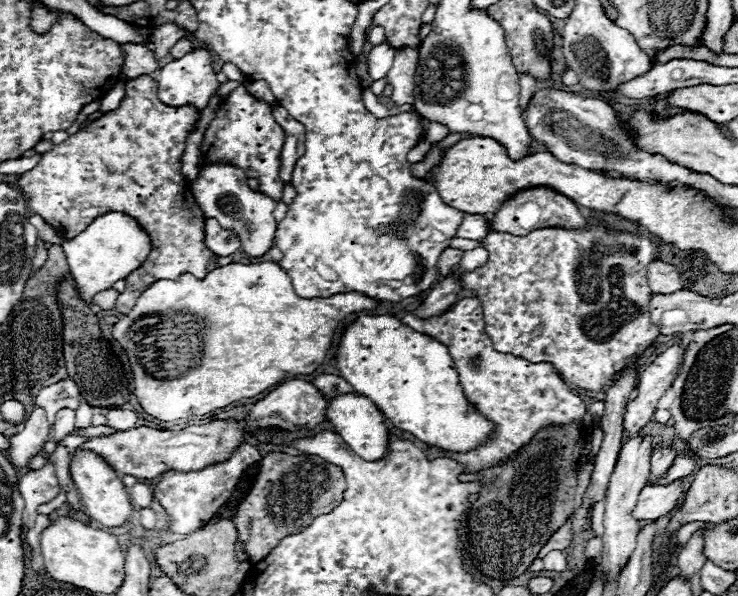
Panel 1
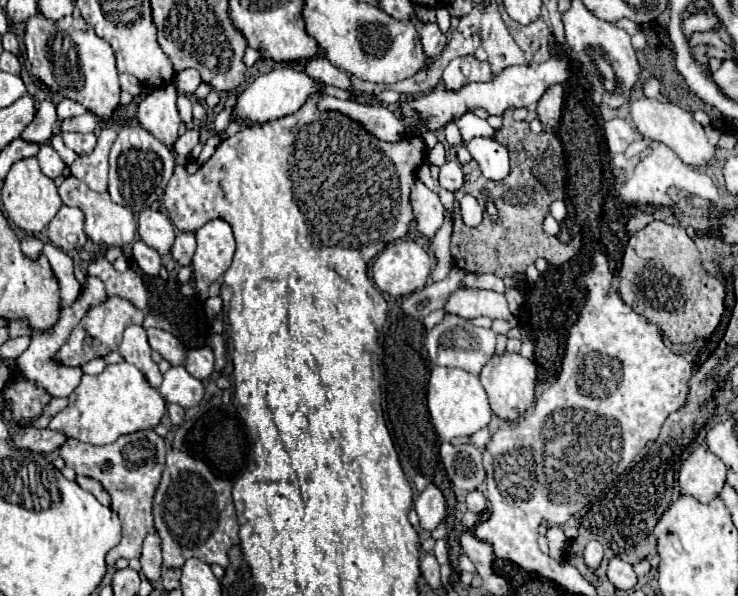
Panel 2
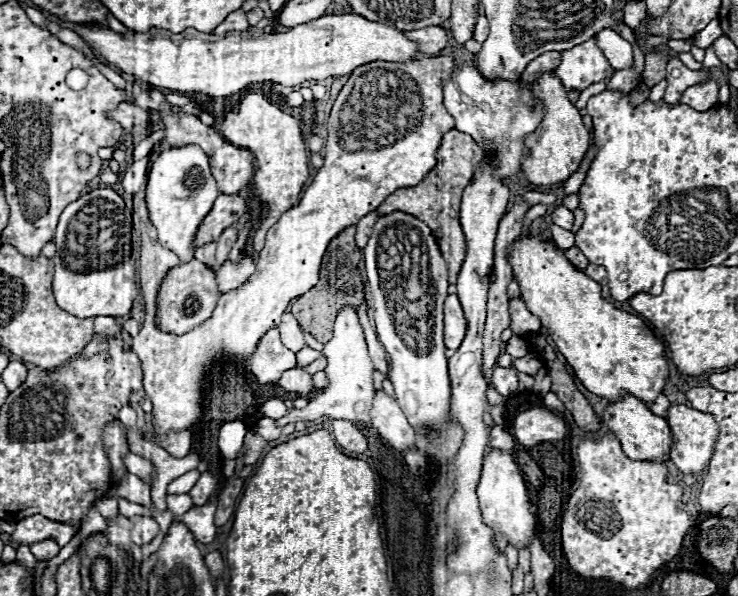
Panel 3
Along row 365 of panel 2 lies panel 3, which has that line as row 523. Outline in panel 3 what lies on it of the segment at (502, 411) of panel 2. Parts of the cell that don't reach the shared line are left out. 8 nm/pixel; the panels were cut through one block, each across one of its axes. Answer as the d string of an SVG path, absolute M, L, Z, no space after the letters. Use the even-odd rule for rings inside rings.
M498 448L490 450L490 454L484 458L482 478L478 484L478 500L480 500L482 518L494 530L494 534L504 534L508 538L508 544L514 544L516 548L530 544L530 538L534 536L536 520L534 514L530 512L526 482L516 464L514 454L502 454Z

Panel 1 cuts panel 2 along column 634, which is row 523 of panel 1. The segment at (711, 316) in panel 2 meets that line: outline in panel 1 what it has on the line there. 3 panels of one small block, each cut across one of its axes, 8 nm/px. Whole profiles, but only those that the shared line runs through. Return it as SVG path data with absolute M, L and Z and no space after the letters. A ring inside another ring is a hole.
M272 452L264 456L250 492L238 502L232 518L248 562L264 560L284 536L296 534L308 528L320 514L332 512L342 502L344 490L344 472L316 454L290 456Z

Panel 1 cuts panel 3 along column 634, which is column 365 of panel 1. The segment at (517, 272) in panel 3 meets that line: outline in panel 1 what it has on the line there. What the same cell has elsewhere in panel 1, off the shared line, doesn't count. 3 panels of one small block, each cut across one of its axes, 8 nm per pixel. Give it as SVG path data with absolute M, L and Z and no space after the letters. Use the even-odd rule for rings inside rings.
M360 316L344 330L336 362L340 368L340 376L348 380L358 394L370 398L396 428L410 432L428 448L470 452L476 450L480 444L488 442L494 432L494 422L484 418L476 410L476 406L470 404L464 396L464 388L460 384L458 370L448 348L430 336L414 332L394 316Z

